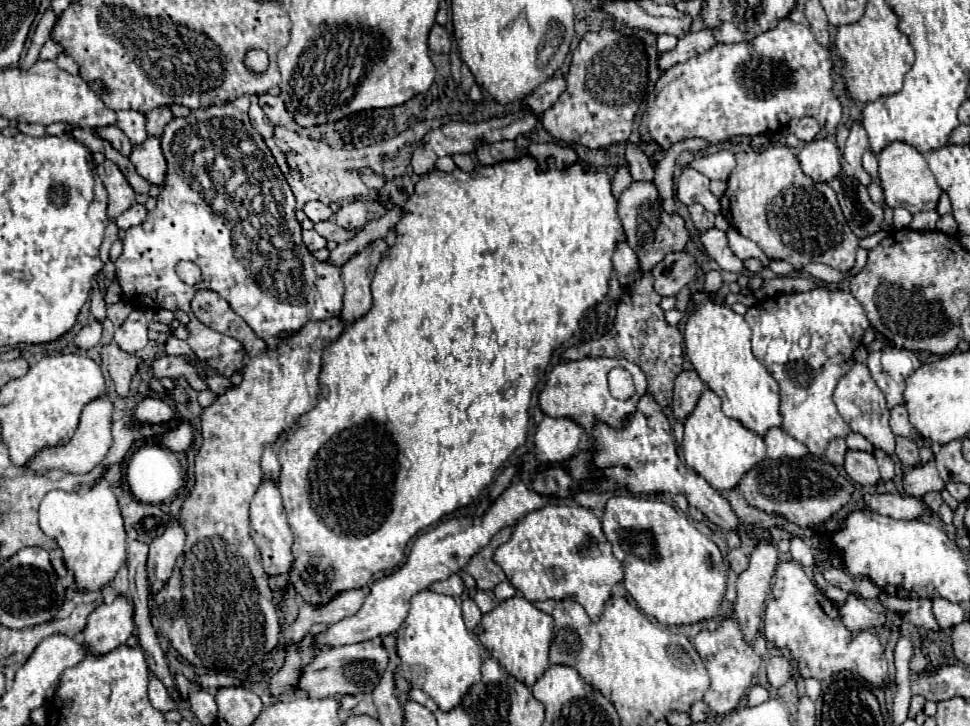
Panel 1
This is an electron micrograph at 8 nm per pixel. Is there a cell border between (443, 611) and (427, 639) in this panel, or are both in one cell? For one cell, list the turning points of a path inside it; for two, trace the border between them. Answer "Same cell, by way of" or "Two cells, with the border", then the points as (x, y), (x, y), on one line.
Same cell, by way of (428, 639)

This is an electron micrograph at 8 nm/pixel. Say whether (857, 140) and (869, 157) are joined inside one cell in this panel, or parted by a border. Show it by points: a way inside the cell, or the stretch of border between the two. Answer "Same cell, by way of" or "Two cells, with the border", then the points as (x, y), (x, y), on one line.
Two cells, with the border (869, 148), (866, 149), (866, 152), (862, 157), (862, 165), (864, 166), (864, 169), (866, 169), (866, 171), (871, 175), (873, 182)

